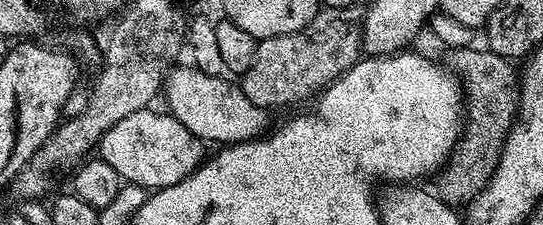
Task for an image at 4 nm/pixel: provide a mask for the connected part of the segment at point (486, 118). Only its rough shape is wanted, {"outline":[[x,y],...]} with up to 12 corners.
{"outline":[[485,47],[444,65],[464,94],[464,128],[436,192],[469,206],[518,116],[520,77]]}

